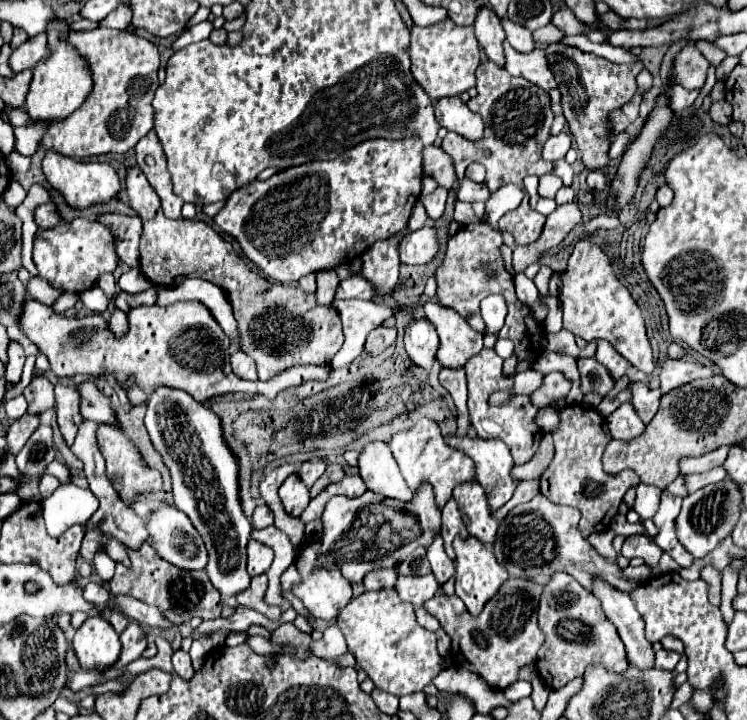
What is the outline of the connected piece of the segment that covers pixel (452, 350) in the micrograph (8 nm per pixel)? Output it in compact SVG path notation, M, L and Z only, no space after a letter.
M427 301L423 303L423 311L427 319L435 325L441 347L437 353L437 361L447 369L461 369L465 361L475 357L483 349L483 335L451 307L443 307L439 303Z

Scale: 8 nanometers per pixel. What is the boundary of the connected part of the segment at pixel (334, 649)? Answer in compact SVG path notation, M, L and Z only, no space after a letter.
M331 625L331 627L323 633L323 639L311 643L311 651L313 651L315 657L321 657L321 659L341 657L341 653L347 651L345 637L343 637L341 629L339 629L337 625Z

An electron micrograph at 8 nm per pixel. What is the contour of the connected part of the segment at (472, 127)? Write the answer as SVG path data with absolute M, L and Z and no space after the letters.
M461 97L441 99L435 107L435 117L441 127L447 131L455 131L469 141L479 141L483 137L483 119L473 113Z

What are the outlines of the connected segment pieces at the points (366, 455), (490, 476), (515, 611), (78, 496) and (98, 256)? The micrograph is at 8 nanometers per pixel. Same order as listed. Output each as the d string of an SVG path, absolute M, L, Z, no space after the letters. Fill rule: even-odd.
M373 441L359 455L359 473L369 491L383 497L411 501L413 493L403 481L403 475L393 459L393 453L387 443Z
M455 435L447 437L447 443L475 461L477 483L485 489L491 511L499 509L513 497L519 479L511 477L511 469L515 463L503 441L479 439L479 437L471 439Z
M509 579L485 605L479 617L467 613L463 601L457 595L435 595L425 603L425 609L439 619L441 627L451 637L453 663L477 673L491 687L505 689L519 679L519 669L523 665L533 665L537 661L537 651L543 645L543 633L537 627L535 617L541 589L543 585L527 579Z
M59 485L53 495L41 501L41 513L47 525L47 533L57 537L71 525L85 525L97 511L99 501L91 489L75 485Z
M75 219L71 223L59 223L53 229L39 229L33 245L33 261L39 269L39 277L47 279L57 289L83 293L95 285L101 273L113 273L119 257L115 253L115 241L111 231L89 219Z

